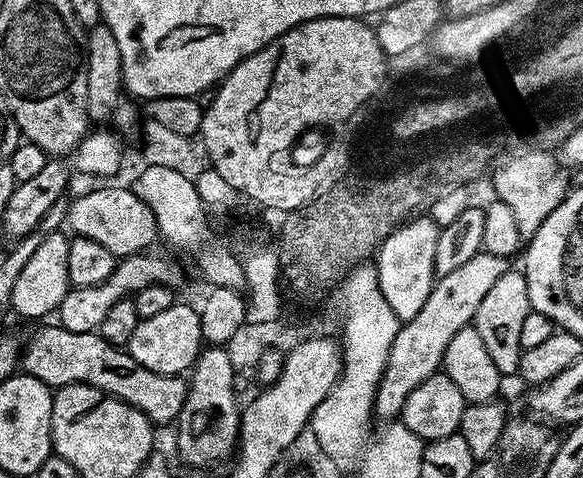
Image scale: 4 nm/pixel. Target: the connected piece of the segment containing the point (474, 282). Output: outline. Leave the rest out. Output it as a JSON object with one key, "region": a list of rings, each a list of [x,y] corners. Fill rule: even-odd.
{"region":[[[481,250],[463,266],[456,267],[445,276],[436,277],[431,294],[427,294],[427,302],[423,302],[419,314],[404,321],[395,334],[395,342],[391,342],[391,354],[387,354],[387,366],[373,399],[373,414],[378,421],[396,421],[403,410],[407,394],[411,394],[419,382],[434,376],[444,365],[447,342],[451,342],[459,330],[472,325],[479,310],[479,302],[483,302],[483,297],[491,290],[491,286],[495,286],[495,281],[510,271],[509,263],[511,260],[508,256],[496,256]]]}

